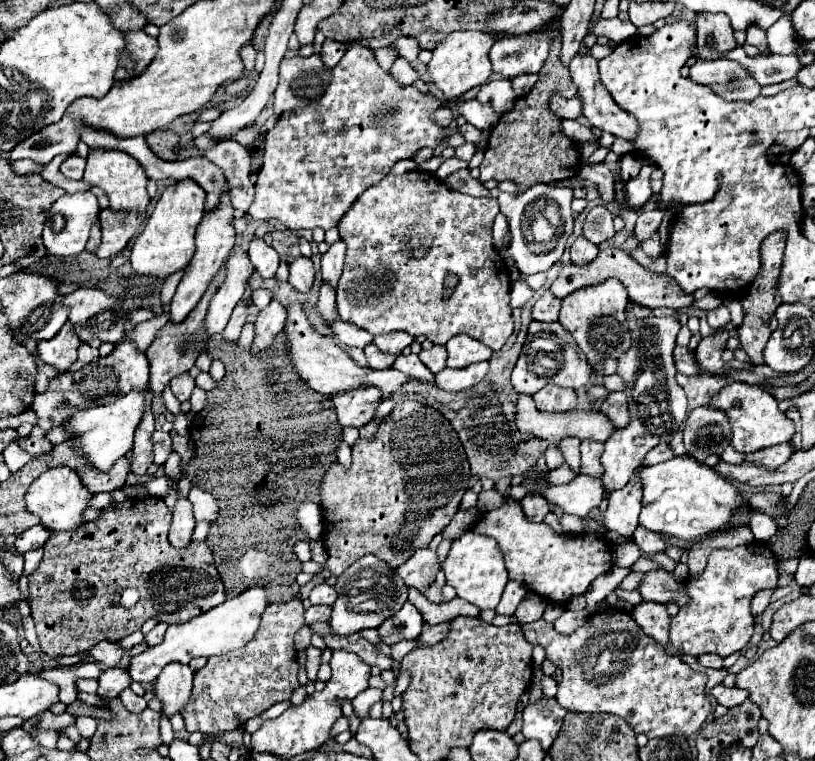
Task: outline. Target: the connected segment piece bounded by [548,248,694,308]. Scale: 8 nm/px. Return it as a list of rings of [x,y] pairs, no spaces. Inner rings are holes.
[[[602,248],[598,252],[598,256],[590,262],[590,264],[562,264],[562,270],[558,274],[558,278],[552,282],[552,286],[548,288],[550,292],[554,292],[554,296],[558,298],[564,298],[568,296],[570,292],[578,290],[578,288],[584,288],[584,286],[590,286],[590,284],[600,284],[608,278],[618,278],[626,290],[628,290],[628,296],[632,302],[638,302],[638,304],[644,304],[648,308],[660,308],[660,306],[666,306],[666,308],[686,308],[694,302],[692,296],[686,296],[680,286],[670,280],[666,274],[652,274],[648,272],[646,268],[642,268],[634,258],[630,258],[624,250],[620,248]]]

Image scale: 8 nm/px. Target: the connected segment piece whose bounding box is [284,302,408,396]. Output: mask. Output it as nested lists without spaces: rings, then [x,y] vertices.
[[[298,302],[286,304],[286,324],[284,324],[284,334],[286,334],[286,346],[288,346],[288,358],[292,360],[298,376],[316,392],[332,396],[336,392],[346,392],[358,386],[378,386],[384,396],[394,396],[400,384],[408,380],[406,374],[388,368],[388,370],[372,370],[372,368],[360,368],[354,364],[348,354],[332,342],[328,336],[320,336],[308,322],[302,306]]]

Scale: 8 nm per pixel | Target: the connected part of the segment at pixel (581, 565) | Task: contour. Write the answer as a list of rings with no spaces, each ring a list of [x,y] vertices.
[[[508,498],[500,508],[482,514],[472,530],[490,536],[500,544],[510,580],[522,582],[526,588],[550,602],[566,604],[572,596],[584,594],[600,574],[612,568],[612,552],[602,536],[584,534],[570,538],[556,534],[544,522],[534,524],[526,520],[520,502],[514,498]]]

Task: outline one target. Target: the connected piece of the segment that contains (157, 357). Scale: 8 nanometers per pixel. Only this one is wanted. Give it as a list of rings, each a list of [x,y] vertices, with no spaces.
[[[212,282],[212,284],[208,286],[208,290],[204,292],[202,300],[198,302],[198,306],[190,312],[190,316],[188,316],[182,324],[170,324],[170,322],[168,322],[168,324],[156,334],[154,342],[152,342],[150,348],[146,350],[146,356],[148,356],[148,362],[150,362],[150,390],[152,390],[156,396],[160,396],[160,394],[164,392],[166,384],[168,384],[174,376],[178,376],[178,374],[182,374],[182,372],[188,372],[188,370],[194,366],[198,354],[206,350],[208,336],[206,336],[206,332],[204,332],[204,314],[206,314],[206,310],[208,310],[208,304],[210,304],[214,292],[216,292],[216,282]]]

